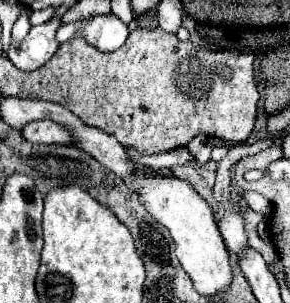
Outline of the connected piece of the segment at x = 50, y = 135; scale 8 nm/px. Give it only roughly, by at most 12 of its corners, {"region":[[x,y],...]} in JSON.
{"region":[[51,119],[21,131],[31,143],[73,145],[73,133]]}

